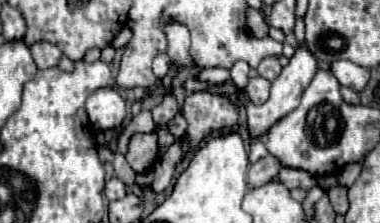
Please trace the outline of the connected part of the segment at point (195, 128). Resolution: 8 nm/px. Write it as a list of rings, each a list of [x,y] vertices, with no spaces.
[[[197,91],[185,99],[179,113],[189,125],[183,137],[183,155],[187,155],[191,149],[197,149],[197,145],[213,131],[235,127],[239,119],[239,105],[227,95]]]

